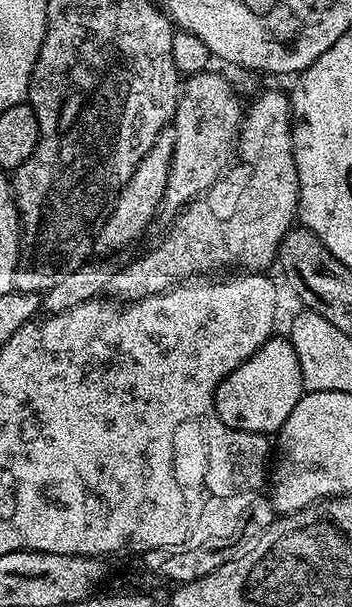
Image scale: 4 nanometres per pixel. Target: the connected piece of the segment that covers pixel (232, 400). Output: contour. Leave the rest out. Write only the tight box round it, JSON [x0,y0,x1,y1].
[213,337,301,436]

